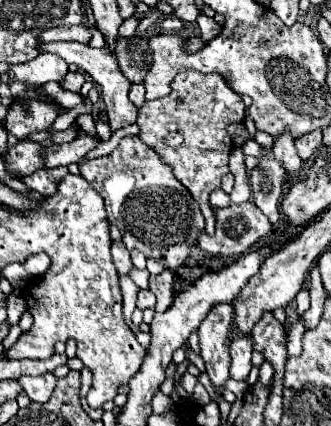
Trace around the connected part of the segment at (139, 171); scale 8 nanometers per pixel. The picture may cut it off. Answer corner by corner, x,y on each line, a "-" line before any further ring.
125,136
107,156
79,162
81,176
103,196
107,220
115,224
129,252
139,250
167,270
181,268
205,230
205,218
189,190
173,176
173,168
139,136

